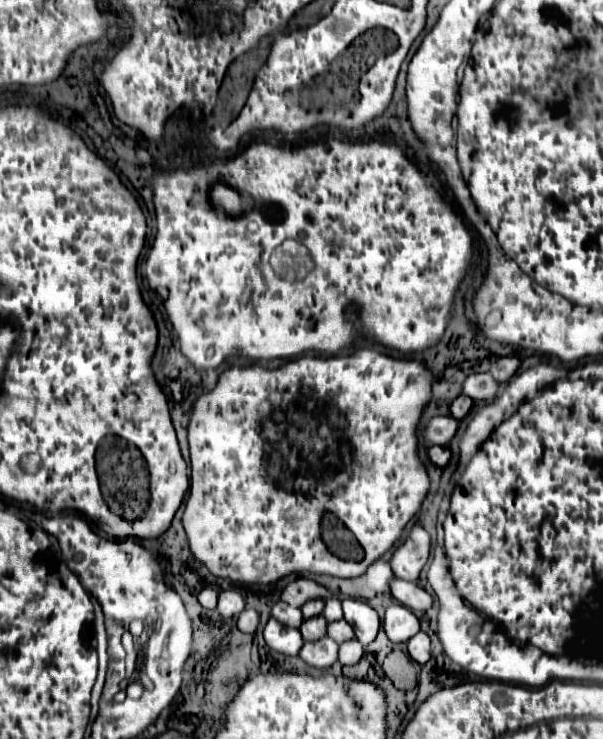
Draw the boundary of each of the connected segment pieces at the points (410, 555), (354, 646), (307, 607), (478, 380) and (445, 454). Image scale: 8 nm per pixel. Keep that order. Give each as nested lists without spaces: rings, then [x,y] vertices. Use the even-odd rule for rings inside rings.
[[[415,525],[407,535],[407,539],[403,541],[403,545],[395,549],[391,569],[397,579],[415,583],[419,579],[421,569],[429,561],[429,555],[431,555],[431,537],[421,525]]]
[[[353,639],[353,641],[345,641],[343,645],[339,645],[339,663],[345,665],[355,665],[359,663],[359,659],[363,657],[363,645]]]
[[[315,599],[315,601],[309,601],[309,603],[305,603],[303,607],[301,607],[301,611],[303,611],[303,617],[305,619],[311,619],[311,617],[317,617],[317,615],[321,615],[321,611],[323,611],[323,601],[321,599]]]
[[[475,373],[469,375],[463,383],[463,393],[475,401],[489,401],[497,395],[499,383],[489,373]]]
[[[435,445],[435,447],[431,447],[429,457],[431,457],[431,461],[433,461],[435,465],[445,467],[445,465],[449,463],[449,459],[451,459],[451,449],[449,449],[449,447],[439,447],[439,445]]]

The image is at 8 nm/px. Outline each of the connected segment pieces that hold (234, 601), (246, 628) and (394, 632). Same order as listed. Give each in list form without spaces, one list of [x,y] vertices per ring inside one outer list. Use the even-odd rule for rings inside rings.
[[[221,591],[219,593],[219,603],[217,603],[217,611],[223,619],[229,617],[237,617],[241,611],[245,609],[245,601],[241,597],[239,591]]]
[[[245,609],[241,615],[239,615],[239,621],[237,621],[237,627],[243,631],[243,633],[255,633],[259,625],[259,615],[255,609]]]
[[[391,605],[385,611],[385,633],[393,643],[407,643],[413,635],[421,631],[419,619],[403,605]]]

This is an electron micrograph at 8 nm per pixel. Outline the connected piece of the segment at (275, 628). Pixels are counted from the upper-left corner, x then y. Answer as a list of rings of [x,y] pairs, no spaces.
[[[269,619],[269,623],[265,625],[265,643],[277,651],[277,653],[283,653],[283,655],[297,655],[303,647],[303,639],[301,639],[301,633],[293,627],[287,627],[287,625],[281,625],[277,619]]]

